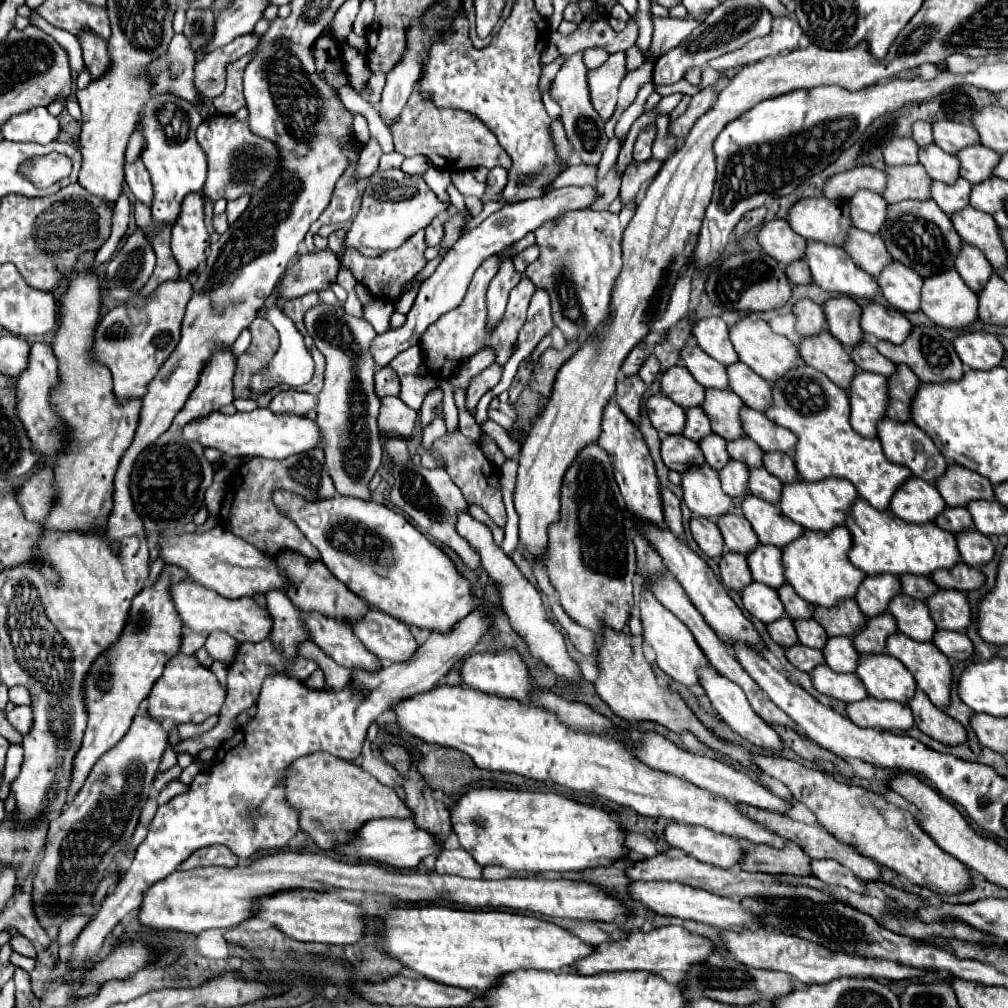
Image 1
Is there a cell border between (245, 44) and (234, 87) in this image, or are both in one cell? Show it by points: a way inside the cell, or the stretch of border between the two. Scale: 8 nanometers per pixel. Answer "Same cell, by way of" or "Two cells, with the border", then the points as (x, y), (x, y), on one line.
Two cells, with the border (213, 101), (214, 98), (224, 93), (228, 64), (255, 51)

